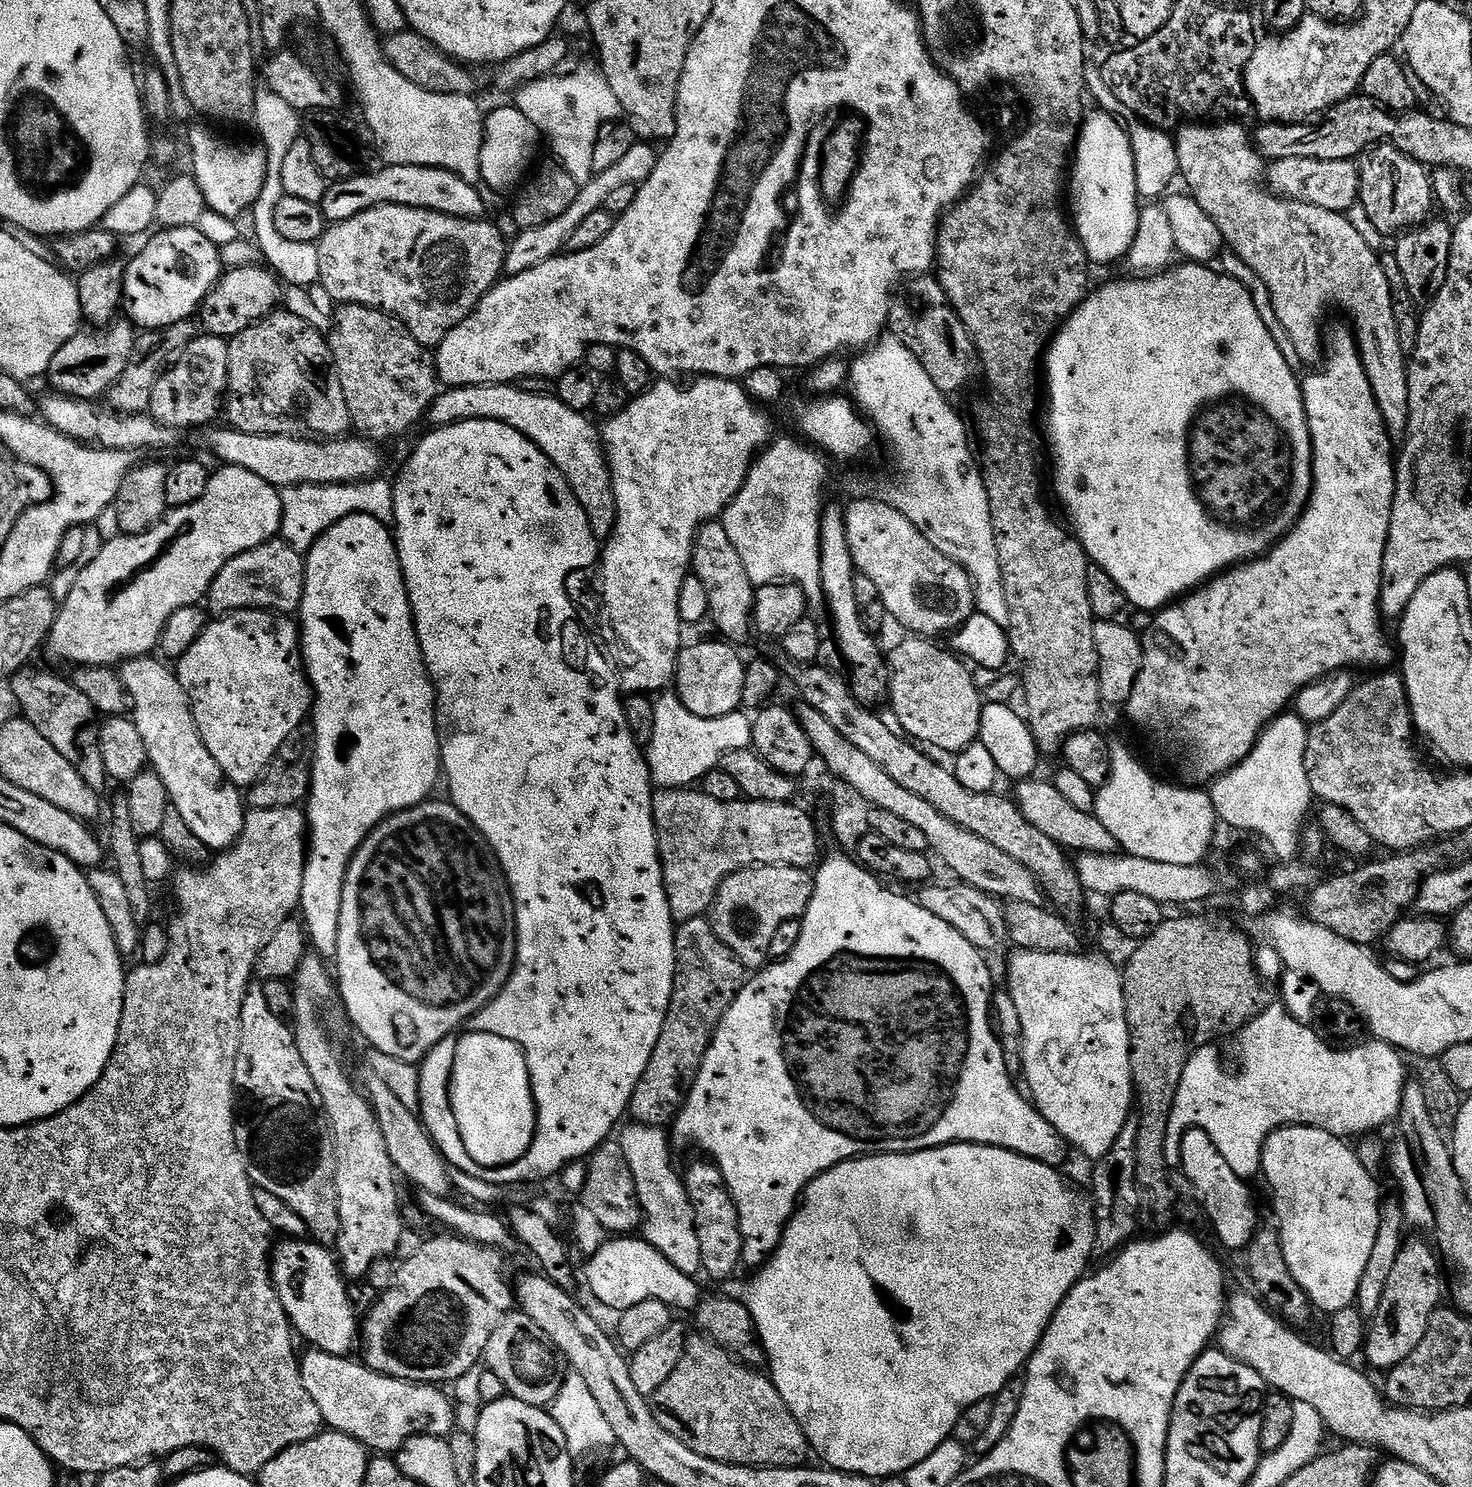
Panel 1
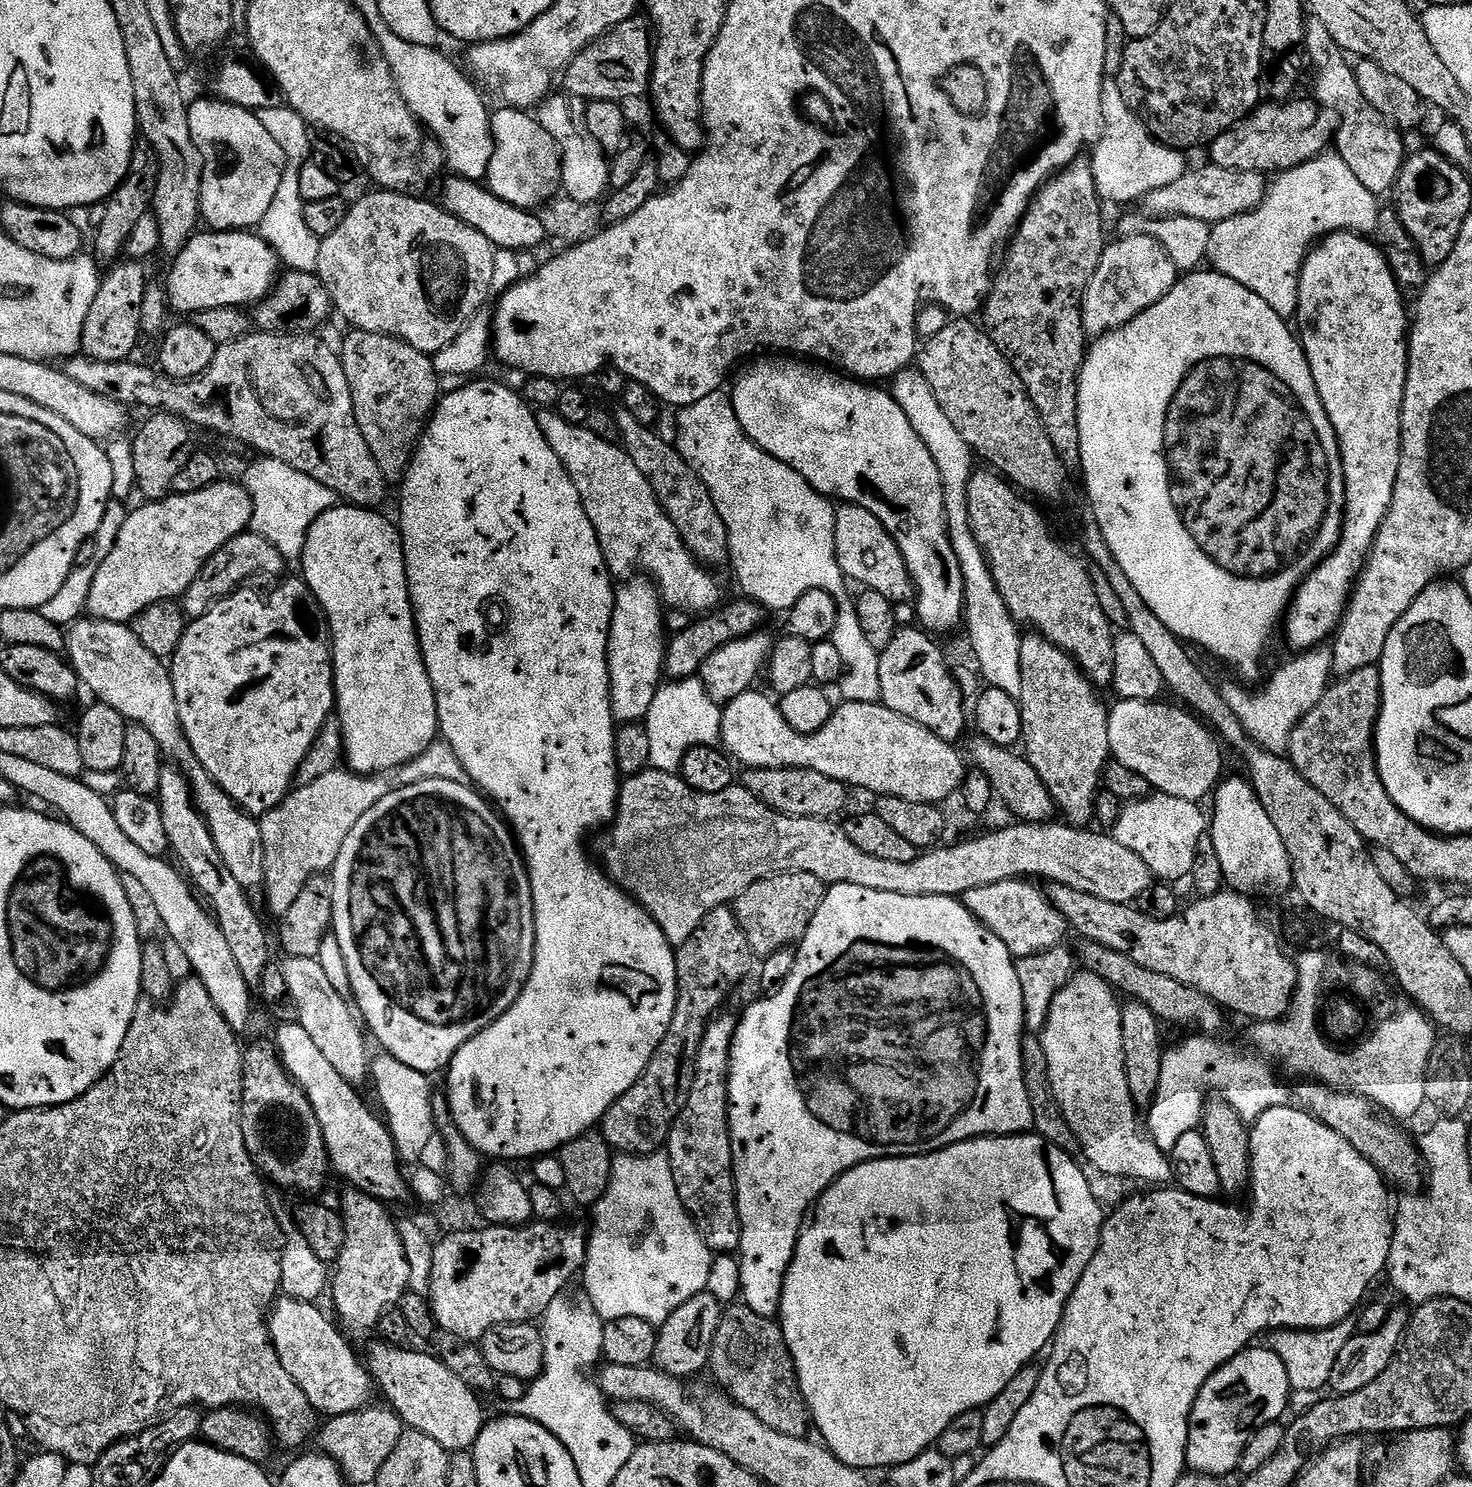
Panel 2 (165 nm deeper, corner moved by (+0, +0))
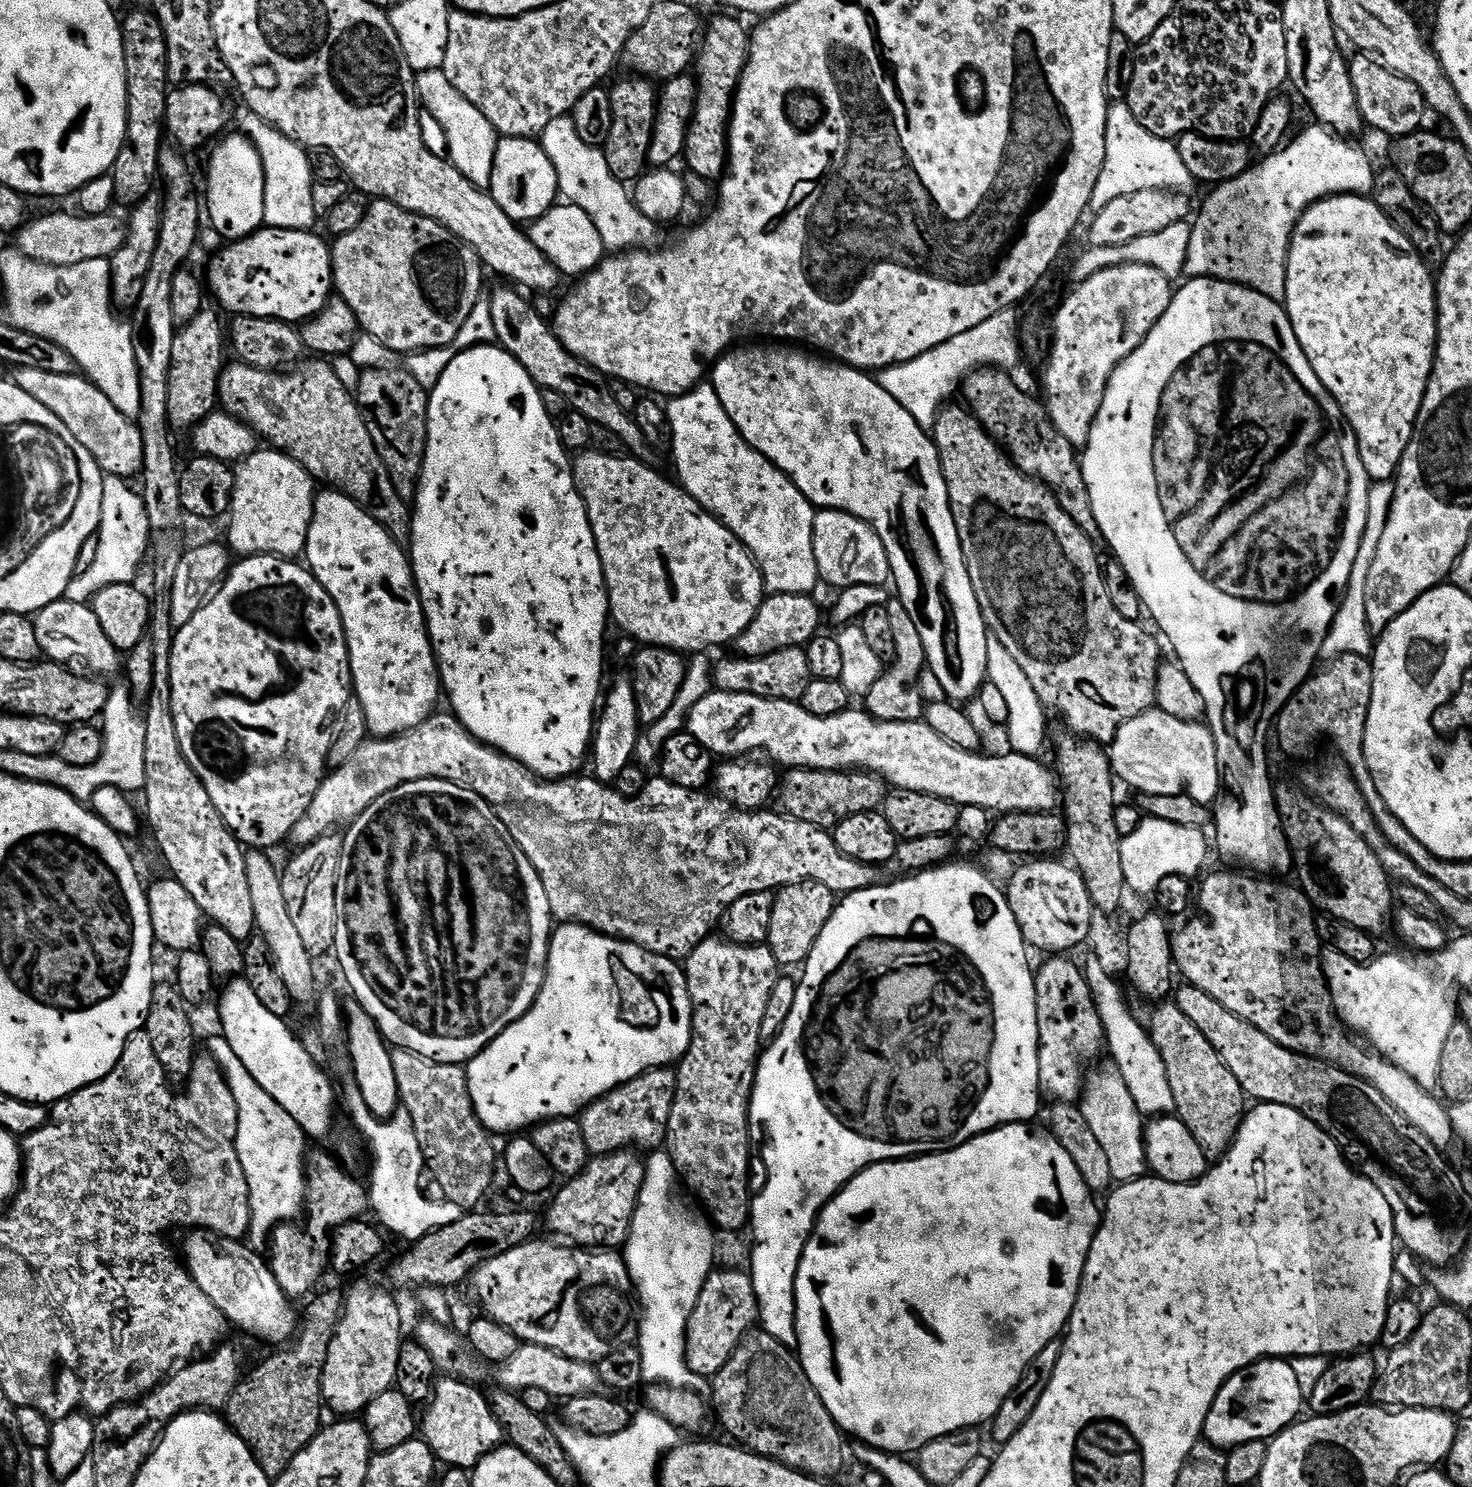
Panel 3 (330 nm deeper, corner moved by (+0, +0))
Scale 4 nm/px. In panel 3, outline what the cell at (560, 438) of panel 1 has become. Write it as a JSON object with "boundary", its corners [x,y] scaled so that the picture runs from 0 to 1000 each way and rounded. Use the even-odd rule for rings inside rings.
{"boundary":[[[397,303],[393,306],[391,307],[390,309],[390,317],[391,319],[391,328],[394,330],[394,334],[397,336],[397,340],[398,340],[398,343],[399,344],[399,348],[401,348],[401,354],[404,356],[404,364],[406,367],[406,375],[409,378],[409,383],[410,384],[410,393],[413,395],[413,410],[415,414],[415,416],[417,418],[417,420],[419,420],[420,422],[422,422],[422,426],[426,426],[427,428],[429,428],[430,430],[434,432],[438,434],[442,434],[444,436],[454,436],[455,437],[458,437],[459,438],[463,440],[478,440],[482,437],[480,436],[486,436],[488,433],[495,433],[497,434],[505,425],[507,424],[507,421],[510,421],[510,418],[514,414],[515,413],[515,410],[516,410],[516,407],[519,406],[520,403],[520,396],[519,394],[519,389],[518,389],[518,386],[516,385],[516,382],[512,378],[512,375],[509,373],[507,370],[505,369],[505,365],[501,362],[501,360],[497,358],[493,353],[491,352],[488,348],[484,347],[484,345],[481,344],[478,342],[474,337],[469,334],[469,332],[465,328],[462,328],[461,325],[453,323],[452,321],[450,320],[448,317],[445,317],[443,315],[440,315],[438,313],[438,311],[435,311],[432,308],[426,308],[427,309],[424,309],[425,307],[423,306],[420,307],[413,307],[411,304],[406,304],[404,303]]]}

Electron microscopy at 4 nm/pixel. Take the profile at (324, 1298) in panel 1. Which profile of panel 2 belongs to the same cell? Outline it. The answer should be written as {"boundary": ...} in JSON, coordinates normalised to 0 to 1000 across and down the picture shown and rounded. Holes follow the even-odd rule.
{"boundary":[[[255,903],[250,907],[249,919],[257,938],[259,936],[264,941],[262,942],[266,949],[279,962],[295,967],[304,977],[319,976],[330,957],[327,939],[304,921],[301,914],[296,913],[296,915],[288,909],[274,909],[277,908],[272,905]]]}

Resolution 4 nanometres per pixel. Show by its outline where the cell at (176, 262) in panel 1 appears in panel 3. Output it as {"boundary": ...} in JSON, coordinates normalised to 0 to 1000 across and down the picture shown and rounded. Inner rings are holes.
{"boundary":[[[190,152],[181,153],[174,156],[172,159],[167,159],[164,161],[156,163],[155,167],[145,176],[144,181],[142,182],[141,186],[140,185],[140,191],[143,198],[144,196],[147,198],[146,204],[153,210],[155,209],[160,213],[192,215],[194,218],[201,219],[215,213],[223,205],[224,202],[226,201],[226,167],[219,158],[214,159],[215,157],[212,155],[203,156],[192,155]]]}

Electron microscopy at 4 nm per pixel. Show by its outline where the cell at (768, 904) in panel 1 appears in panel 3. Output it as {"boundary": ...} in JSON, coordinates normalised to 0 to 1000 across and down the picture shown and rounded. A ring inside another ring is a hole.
{"boundary":[[[548,592],[544,594],[535,594],[526,601],[526,615],[523,615],[523,628],[521,636],[526,642],[527,648],[546,649],[550,639],[553,639],[553,633],[556,633],[556,628],[558,628],[558,623],[564,620],[564,615],[569,607],[569,601],[564,599],[560,594]]]}

